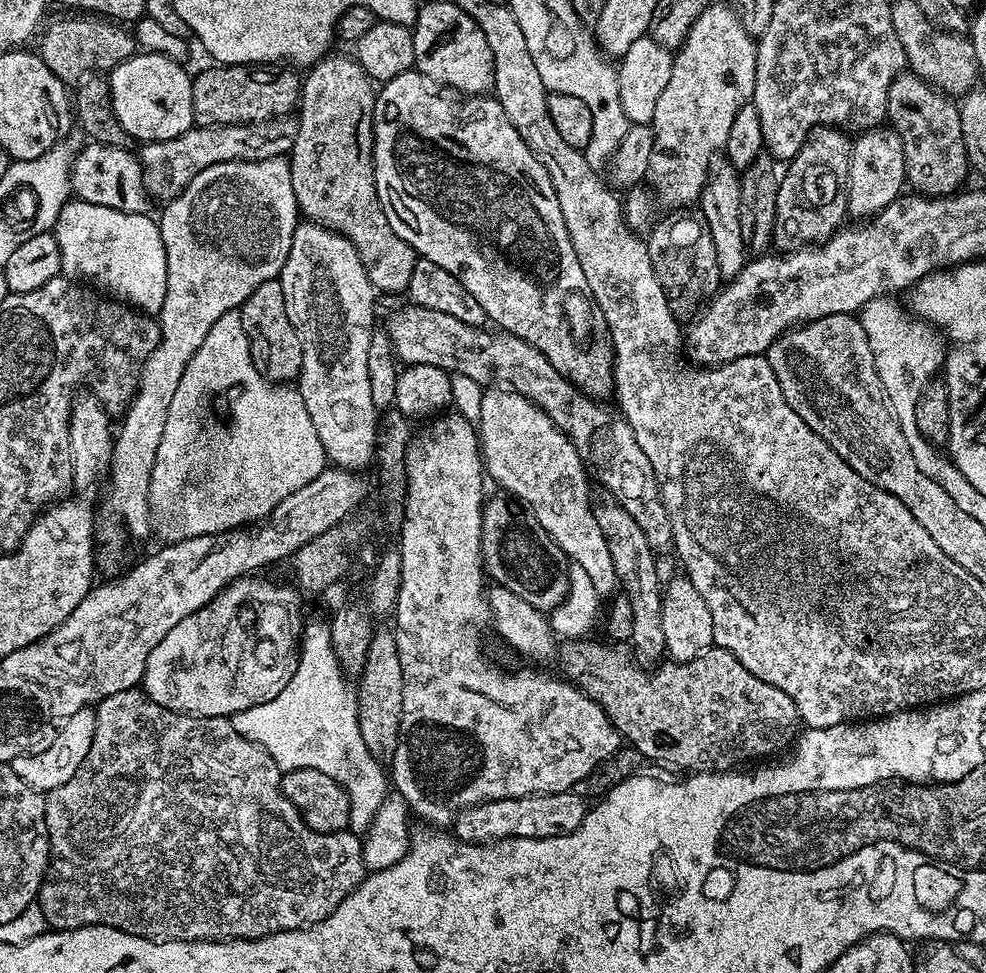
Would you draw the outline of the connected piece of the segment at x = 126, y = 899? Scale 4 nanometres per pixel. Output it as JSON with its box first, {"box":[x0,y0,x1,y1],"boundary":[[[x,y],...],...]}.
{"box":[38,688,366,940],"boundary":[[[131,688],[118,694],[110,694],[110,698],[100,701],[94,708],[96,714],[96,725],[94,726],[94,740],[90,742],[90,751],[86,753],[86,758],[82,758],[82,766],[74,770],[74,778],[70,782],[62,782],[54,791],[47,793],[44,805],[46,806],[46,830],[48,831],[48,841],[52,847],[52,859],[48,866],[48,874],[44,878],[44,884],[40,888],[38,903],[42,914],[46,918],[49,929],[59,930],[62,928],[85,928],[86,926],[110,926],[123,932],[129,932],[135,936],[145,936],[148,940],[257,940],[263,936],[273,936],[282,930],[294,930],[295,928],[305,928],[311,924],[322,922],[340,905],[342,898],[346,898],[355,890],[366,875],[364,867],[364,846],[359,835],[355,836],[352,830],[342,832],[331,832],[322,834],[318,830],[310,830],[306,822],[298,814],[298,810],[286,798],[286,794],[280,785],[282,775],[280,767],[274,762],[272,753],[265,750],[262,744],[255,744],[249,737],[240,733],[238,728],[232,725],[231,719],[226,716],[187,716],[184,712],[171,712],[162,706],[154,703],[143,691]]]}

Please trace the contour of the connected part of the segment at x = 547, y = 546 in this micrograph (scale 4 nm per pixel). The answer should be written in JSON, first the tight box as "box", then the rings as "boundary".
{"box":[480,495,569,613],"boundary":[[[499,495],[484,505],[480,539],[484,571],[496,579],[493,581],[499,587],[522,598],[522,602],[530,602],[539,612],[551,613],[568,596],[569,558],[520,500]]]}

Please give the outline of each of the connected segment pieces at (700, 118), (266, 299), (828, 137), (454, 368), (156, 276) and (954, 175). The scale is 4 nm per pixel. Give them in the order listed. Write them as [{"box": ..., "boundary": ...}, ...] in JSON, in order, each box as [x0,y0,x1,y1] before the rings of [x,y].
[{"box":[646,2,757,210],"boundary":[[[709,2],[683,44],[675,49],[670,82],[666,82],[666,90],[662,90],[654,110],[651,122],[653,153],[650,154],[646,184],[654,193],[659,207],[661,204],[664,210],[686,208],[699,201],[700,192],[712,170],[712,162],[723,153],[726,138],[730,135],[730,125],[738,115],[738,110],[752,102],[757,41],[744,29],[735,8],[724,4]]]},{"box":[238,279,302,384],"boundary":[[[279,279],[262,282],[262,286],[258,286],[250,298],[246,298],[238,311],[258,374],[262,374],[272,384],[295,381],[302,366],[302,342],[298,338],[298,330],[290,322],[290,314],[286,314],[286,298],[282,294]]]},{"box":[771,126,853,253],"boundary":[[[831,126],[815,128],[808,135],[808,143],[798,150],[793,160],[787,161],[785,170],[779,177],[777,196],[776,225],[773,228],[771,243],[781,253],[791,252],[797,248],[806,248],[809,244],[822,244],[832,237],[836,231],[845,223],[849,215],[847,208],[847,172],[850,162],[853,141],[847,131]]]},{"box":[386,305,494,376],"boundary":[[[406,305],[405,310],[396,311],[386,324],[386,331],[401,365],[425,364],[443,368],[449,374],[488,376],[492,372],[492,339],[494,331],[481,330],[454,318],[452,314],[437,308]]]},{"box":[54,199,166,314],"boundary":[[[69,199],[62,206],[54,225],[60,251],[60,270],[67,279],[83,282],[103,295],[119,300],[145,314],[159,314],[166,300],[166,252],[162,246],[160,225],[148,214],[133,214],[98,206],[94,202]]]},{"box":[886,71,970,198],"boundary":[[[902,71],[894,82],[890,82],[886,120],[901,139],[905,155],[904,179],[909,189],[922,196],[937,198],[953,195],[965,187],[964,179],[970,173],[970,165],[960,125],[960,110],[953,97],[927,84],[912,71]]]}]

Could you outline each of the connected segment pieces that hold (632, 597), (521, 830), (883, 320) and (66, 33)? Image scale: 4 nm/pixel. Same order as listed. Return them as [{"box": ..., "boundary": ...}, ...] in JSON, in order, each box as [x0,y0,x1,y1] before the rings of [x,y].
[{"box":[592,490,666,670],"boundary":[[[600,490],[595,493],[592,510],[610,548],[619,587],[623,595],[628,596],[633,610],[634,634],[630,641],[631,651],[645,668],[651,670],[666,656],[666,634],[662,634],[662,581],[655,569],[657,553],[650,542],[646,542],[646,534],[642,534],[638,522],[634,522],[634,518],[630,518],[630,514],[622,510],[620,503],[609,492]]]},{"box":[454,790,585,844],"boundary":[[[575,790],[491,800],[459,812],[454,821],[454,832],[459,839],[467,840],[469,844],[490,844],[497,840],[511,840],[514,836],[550,838],[573,832],[582,822],[585,811],[585,797],[578,795]]]},{"box":[858,295,946,390],"boundary":[[[891,295],[876,296],[870,302],[866,302],[858,313],[858,319],[863,330],[866,330],[866,338],[870,343],[870,352],[874,357],[874,366],[880,382],[896,380],[896,376],[900,376],[900,372],[908,368],[908,372],[916,372],[916,376],[924,372],[924,376],[920,376],[920,388],[924,390],[943,367],[946,350],[939,333],[931,323],[921,322],[919,319],[911,320],[904,313],[903,306]]]},{"box":[38,14,138,86],"boundary":[[[64,14],[48,29],[43,29],[44,37],[40,40],[38,55],[44,59],[46,66],[65,86],[75,86],[88,76],[107,74],[126,58],[135,56],[138,45],[135,35],[128,32],[123,23],[99,14]]]}]

